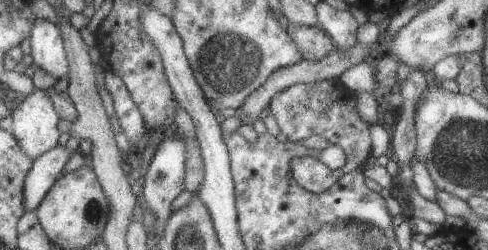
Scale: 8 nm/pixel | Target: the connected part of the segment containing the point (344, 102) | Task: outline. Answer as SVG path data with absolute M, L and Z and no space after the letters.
M325 80L315 83L296 83L272 99L269 111L278 122L281 132L292 142L300 142L309 136L318 134L332 145L341 146L347 154L347 162L340 169L342 175L360 171L364 162L372 156L372 138L370 122L366 122L358 110L355 92L346 88L340 80Z

